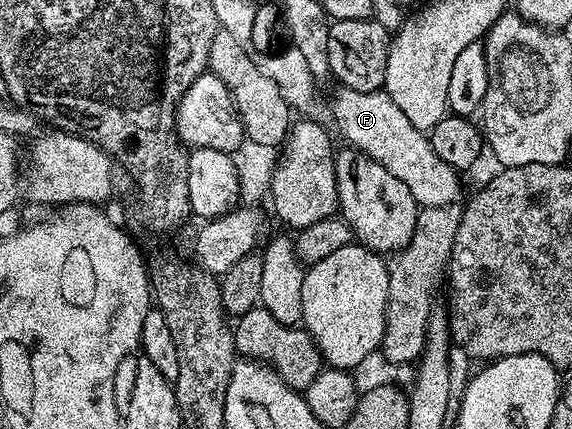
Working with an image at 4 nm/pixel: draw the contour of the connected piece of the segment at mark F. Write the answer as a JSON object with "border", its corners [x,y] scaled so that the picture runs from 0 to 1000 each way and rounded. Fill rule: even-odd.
{"border":[[[607,200],[591,205],[584,231],[577,238],[577,275],[584,282],[582,301],[587,308],[591,301],[593,312],[605,329],[600,333],[607,343],[642,359],[645,368],[657,373],[657,382],[671,382],[671,392],[678,392],[678,401],[685,401],[685,410],[692,410],[692,420],[703,422],[713,436],[713,448],[720,448],[733,483],[792,480],[802,469],[801,459],[808,452],[808,434],[801,427],[802,399],[776,382],[776,373],[769,373],[769,364],[762,364],[750,319],[740,305],[731,303],[727,289],[720,289],[720,280],[713,280],[713,270],[706,270],[706,261],[699,261],[699,252],[692,252],[692,233],[677,224],[673,207],[622,214]]]}

